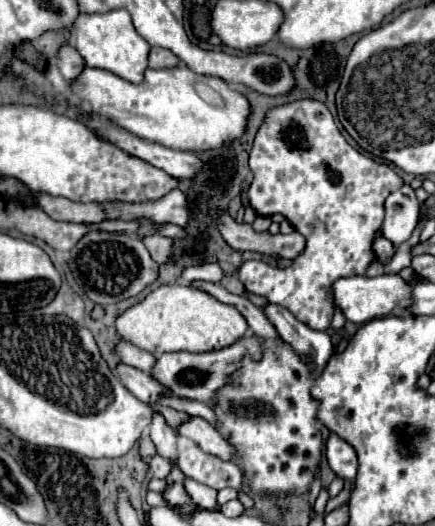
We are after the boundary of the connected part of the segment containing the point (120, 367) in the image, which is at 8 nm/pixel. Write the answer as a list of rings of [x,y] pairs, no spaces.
[[[117,364],[115,370],[117,378],[121,380],[121,384],[131,392],[135,394],[141,402],[147,402],[147,404],[155,404],[159,394],[169,394],[167,390],[161,390],[161,386],[157,386],[157,382],[153,382],[153,378],[149,378],[147,372],[141,372],[133,366],[127,366],[127,364]]]

